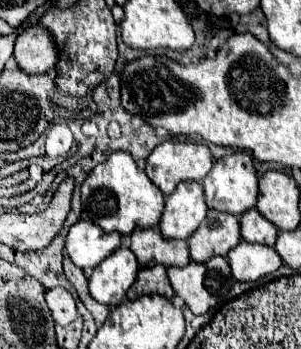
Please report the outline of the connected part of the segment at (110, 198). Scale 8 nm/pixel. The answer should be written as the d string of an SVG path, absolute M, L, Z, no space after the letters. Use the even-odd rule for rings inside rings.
M115 151L83 181L81 203L85 219L93 221L107 233L117 231L121 235L129 235L135 227L157 227L165 197L149 181L145 171L135 165L133 157L127 151Z

